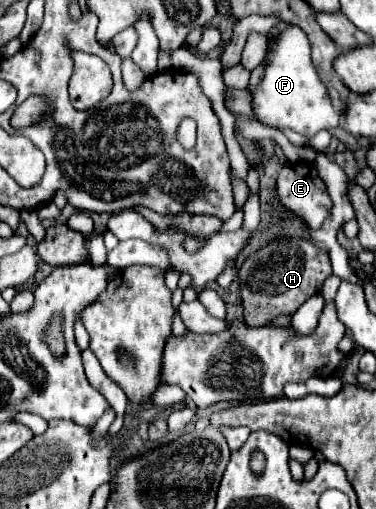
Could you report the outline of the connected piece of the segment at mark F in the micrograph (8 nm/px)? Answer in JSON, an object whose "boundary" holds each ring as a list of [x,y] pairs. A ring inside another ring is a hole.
{"boundary":[[[287,25],[281,33],[275,35],[273,47],[267,55],[263,77],[257,83],[257,87],[251,89],[251,97],[257,121],[261,121],[267,127],[291,129],[311,139],[317,131],[339,125],[339,115],[333,111],[327,89],[323,87],[311,63],[309,39],[295,25]]]}

